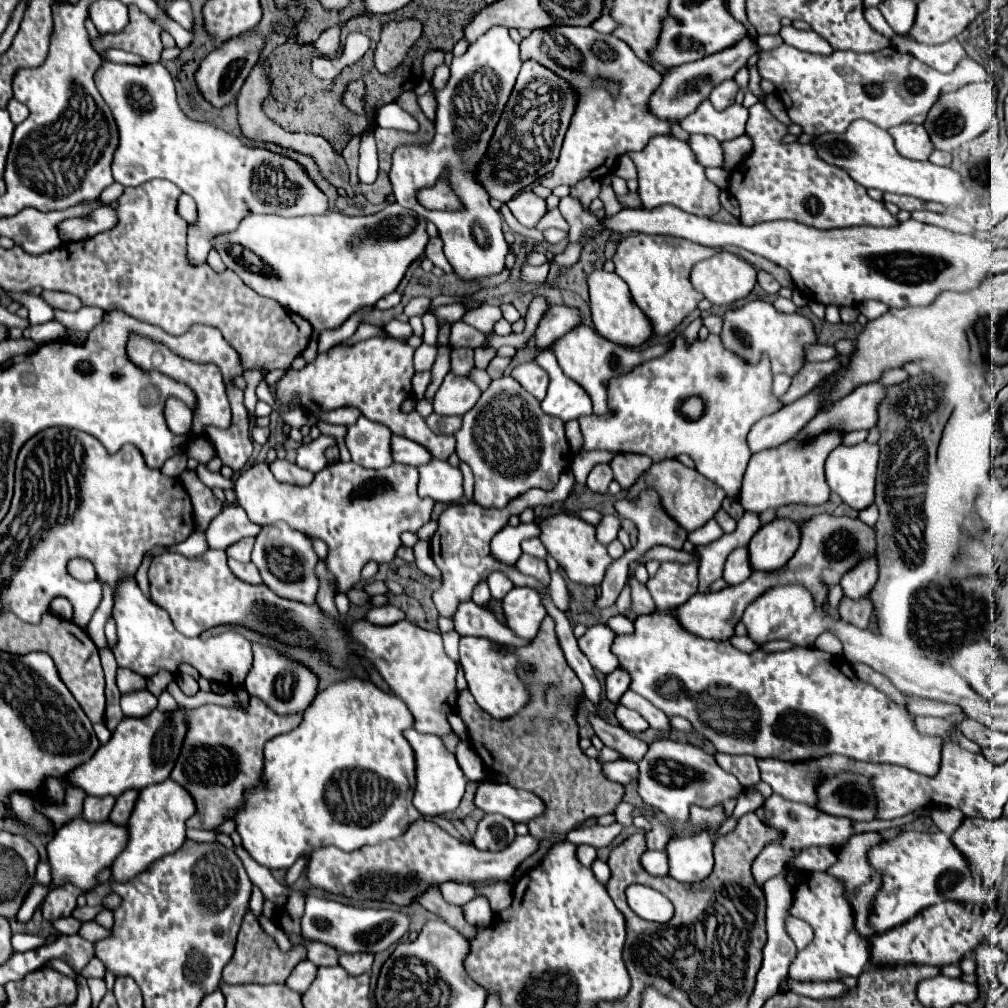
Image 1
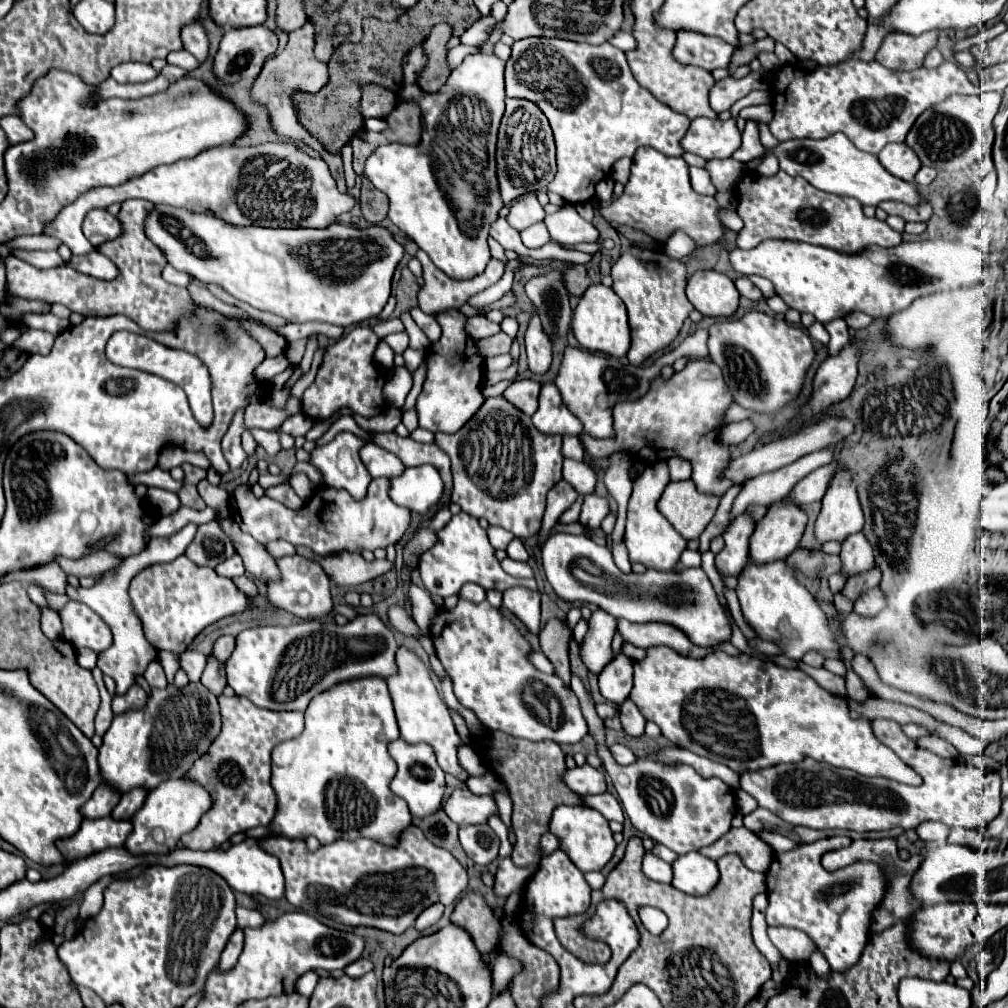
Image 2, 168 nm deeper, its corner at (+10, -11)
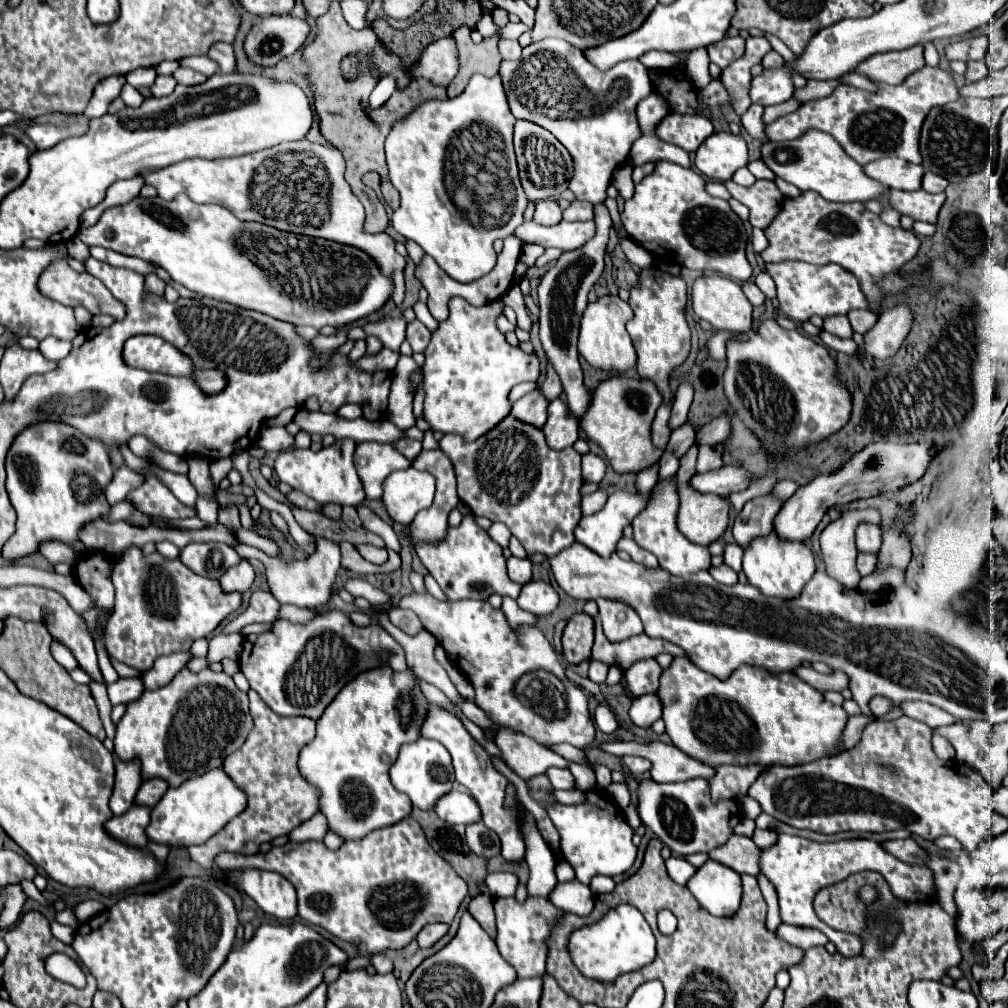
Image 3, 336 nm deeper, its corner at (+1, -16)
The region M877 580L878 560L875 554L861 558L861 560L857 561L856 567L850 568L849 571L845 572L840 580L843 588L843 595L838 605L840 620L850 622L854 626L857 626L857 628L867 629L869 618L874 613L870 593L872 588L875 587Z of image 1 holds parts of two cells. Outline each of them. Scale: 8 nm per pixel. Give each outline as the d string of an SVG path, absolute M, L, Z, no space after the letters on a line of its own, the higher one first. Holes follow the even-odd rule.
M876 555L861 558L854 568L850 568L841 578L843 595L857 600L858 597L870 595L878 580L878 560Z
M842 595L838 605L840 620L850 622L857 628L867 629L869 618L874 613L874 607L870 595L858 597L852 600L852 597Z

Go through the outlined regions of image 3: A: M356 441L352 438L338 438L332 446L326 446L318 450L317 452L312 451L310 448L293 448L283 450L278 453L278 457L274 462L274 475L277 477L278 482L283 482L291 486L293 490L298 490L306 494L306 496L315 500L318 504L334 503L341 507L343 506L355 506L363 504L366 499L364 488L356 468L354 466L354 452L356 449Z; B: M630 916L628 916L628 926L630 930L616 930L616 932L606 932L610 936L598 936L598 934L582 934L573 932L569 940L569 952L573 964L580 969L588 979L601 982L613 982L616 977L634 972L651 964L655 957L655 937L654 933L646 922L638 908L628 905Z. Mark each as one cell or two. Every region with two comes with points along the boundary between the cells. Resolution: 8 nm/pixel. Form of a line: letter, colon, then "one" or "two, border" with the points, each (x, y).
A: one
B: one

